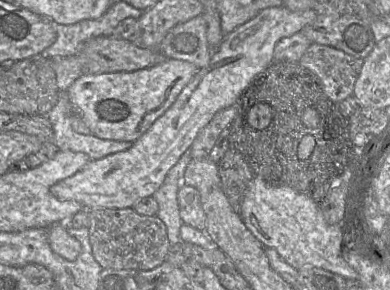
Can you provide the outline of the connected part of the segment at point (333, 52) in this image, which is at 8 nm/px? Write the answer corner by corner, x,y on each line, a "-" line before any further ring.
312,43
299,64
320,80
325,94
336,103
353,95
364,59
328,45

